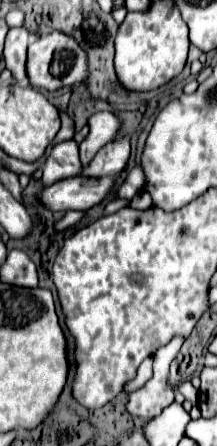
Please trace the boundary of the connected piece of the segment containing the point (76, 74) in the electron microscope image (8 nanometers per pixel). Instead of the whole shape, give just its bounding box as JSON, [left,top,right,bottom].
[26,31,86,91]

